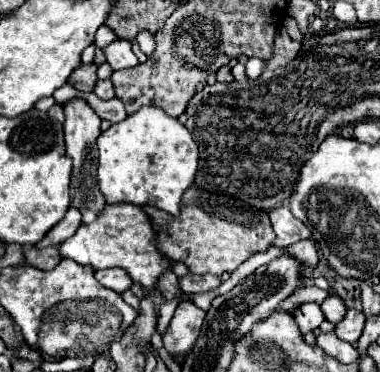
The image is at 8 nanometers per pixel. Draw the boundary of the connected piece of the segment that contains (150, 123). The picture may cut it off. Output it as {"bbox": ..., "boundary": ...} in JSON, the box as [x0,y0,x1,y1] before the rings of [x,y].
{"bbox":[97,107,199,217],"boundary":[[[143,107],[101,133],[97,147],[99,189],[107,203],[153,205],[177,217],[181,195],[193,183],[199,167],[197,143],[179,119],[169,117],[159,107]]]}

